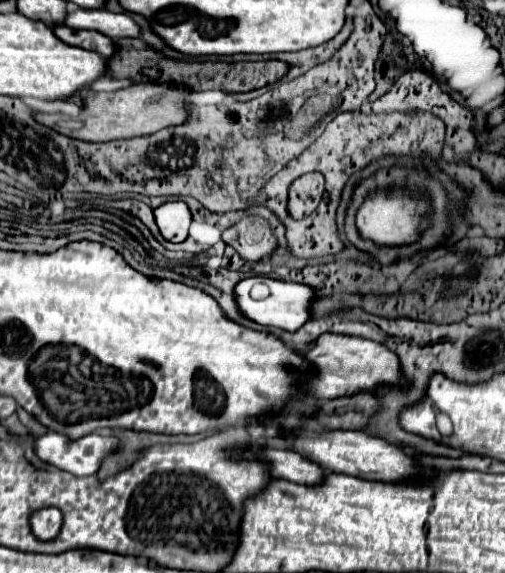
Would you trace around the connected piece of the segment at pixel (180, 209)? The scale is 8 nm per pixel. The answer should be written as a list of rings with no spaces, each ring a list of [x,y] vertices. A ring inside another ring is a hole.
[[[182,200],[166,202],[154,210],[156,224],[164,240],[170,242],[184,242],[188,236],[188,226],[192,222],[192,214]]]

